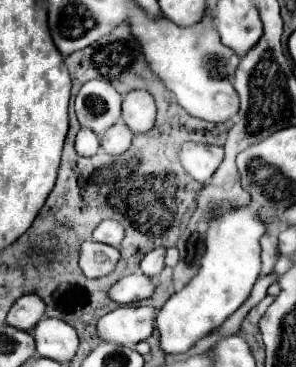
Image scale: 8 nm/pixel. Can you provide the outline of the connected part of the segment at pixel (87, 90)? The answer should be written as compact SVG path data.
M94 79L82 85L74 105L82 127L92 129L94 133L104 133L120 119L122 95L110 85L110 81Z

